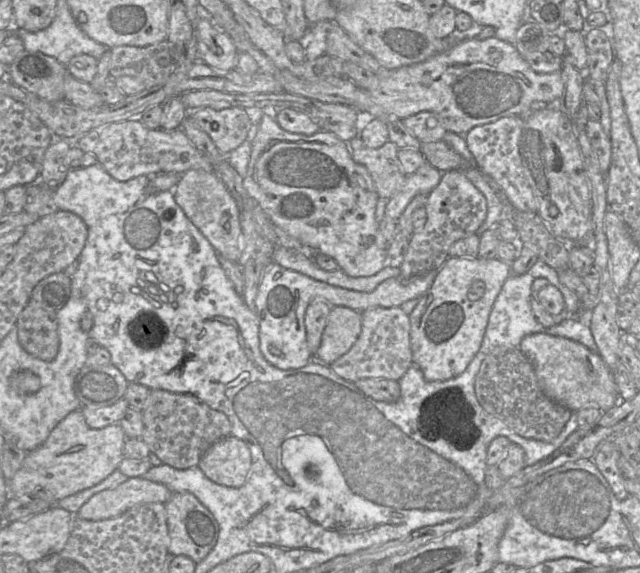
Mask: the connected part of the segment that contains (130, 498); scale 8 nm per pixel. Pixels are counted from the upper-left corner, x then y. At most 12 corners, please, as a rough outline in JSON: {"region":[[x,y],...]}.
{"region":[[131,477],[93,495],[75,517],[111,519],[139,504],[165,504],[163,484]]}

